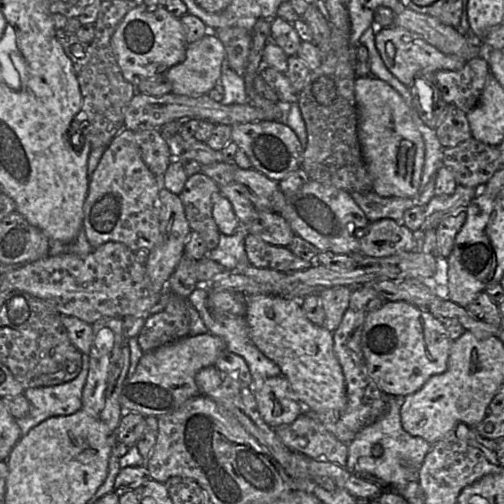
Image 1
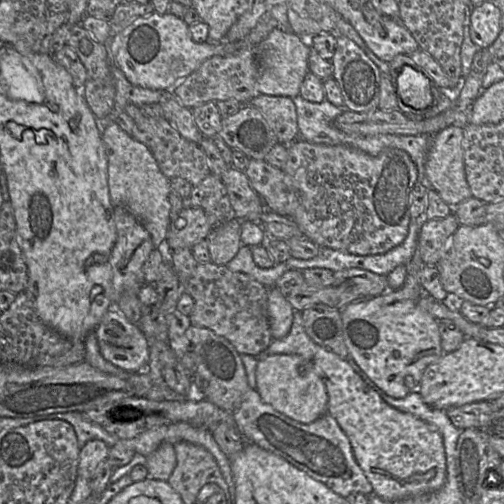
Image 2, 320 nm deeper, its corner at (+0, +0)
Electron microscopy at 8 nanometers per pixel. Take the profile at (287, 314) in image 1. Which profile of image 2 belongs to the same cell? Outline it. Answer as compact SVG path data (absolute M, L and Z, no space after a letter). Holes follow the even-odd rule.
M318 345L312 363L326 387L327 413L337 421L349 439L354 458L371 483L374 495L386 501L395 501L434 492L443 486L446 479L445 449L443 438L433 425L387 404L347 361L334 352Z

